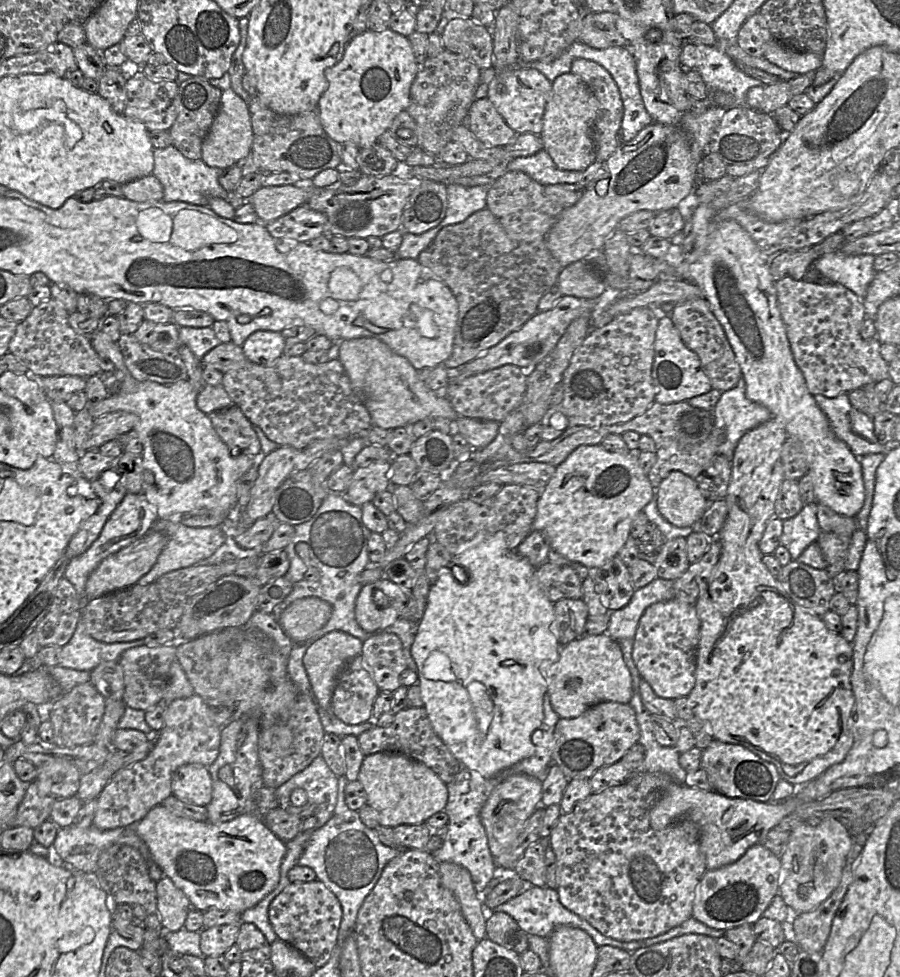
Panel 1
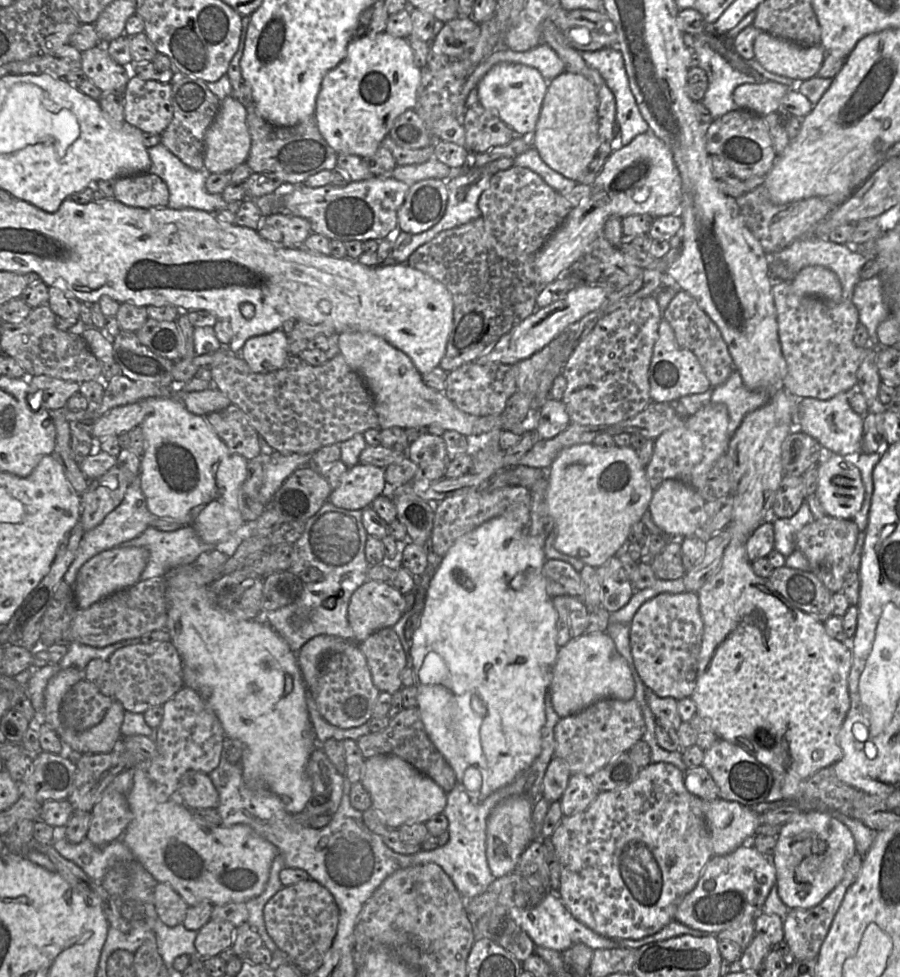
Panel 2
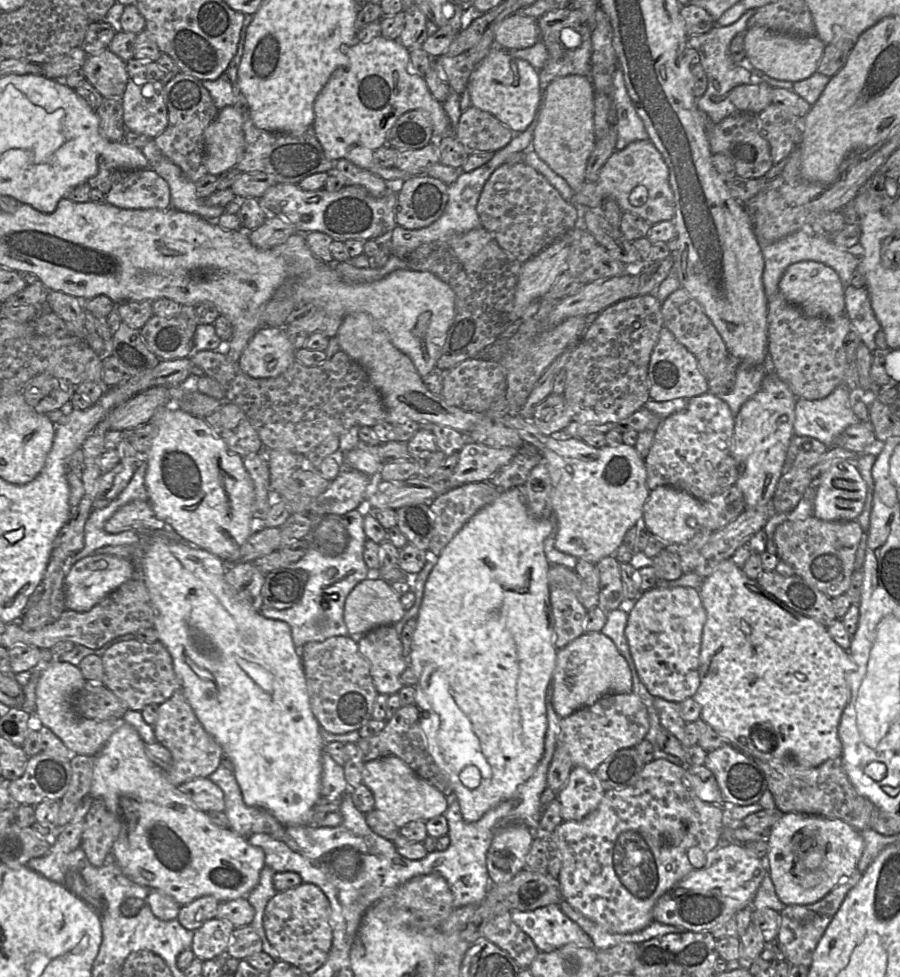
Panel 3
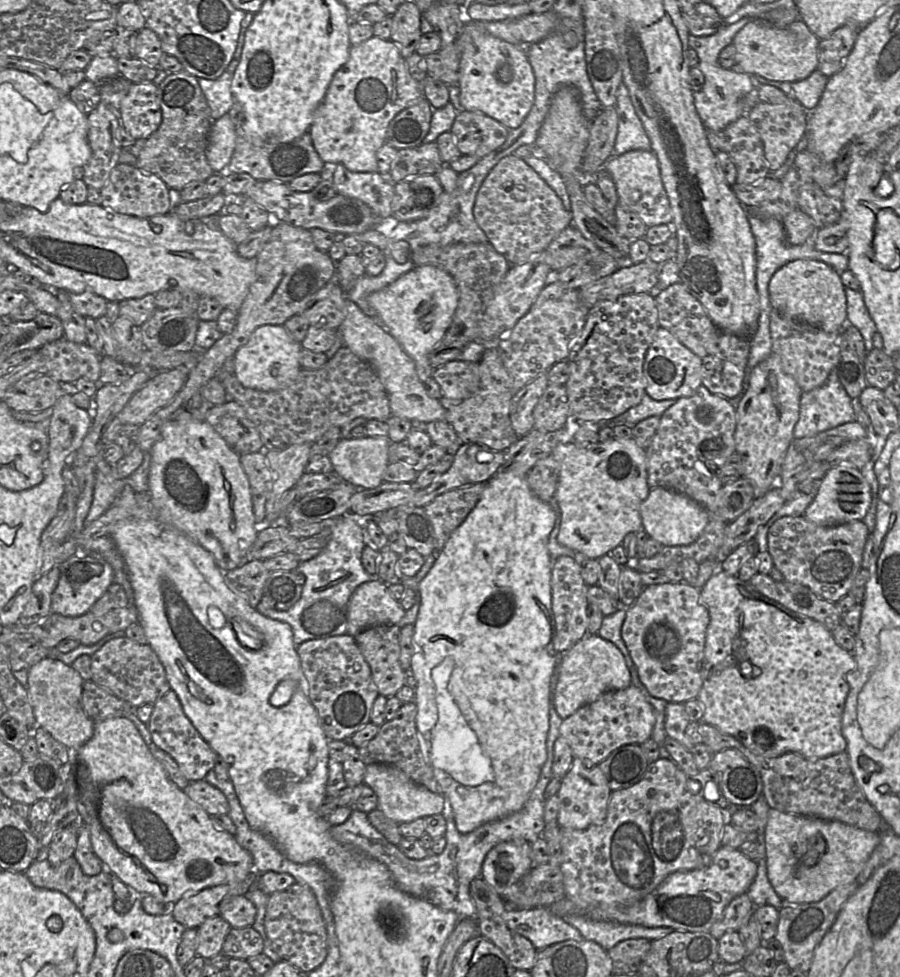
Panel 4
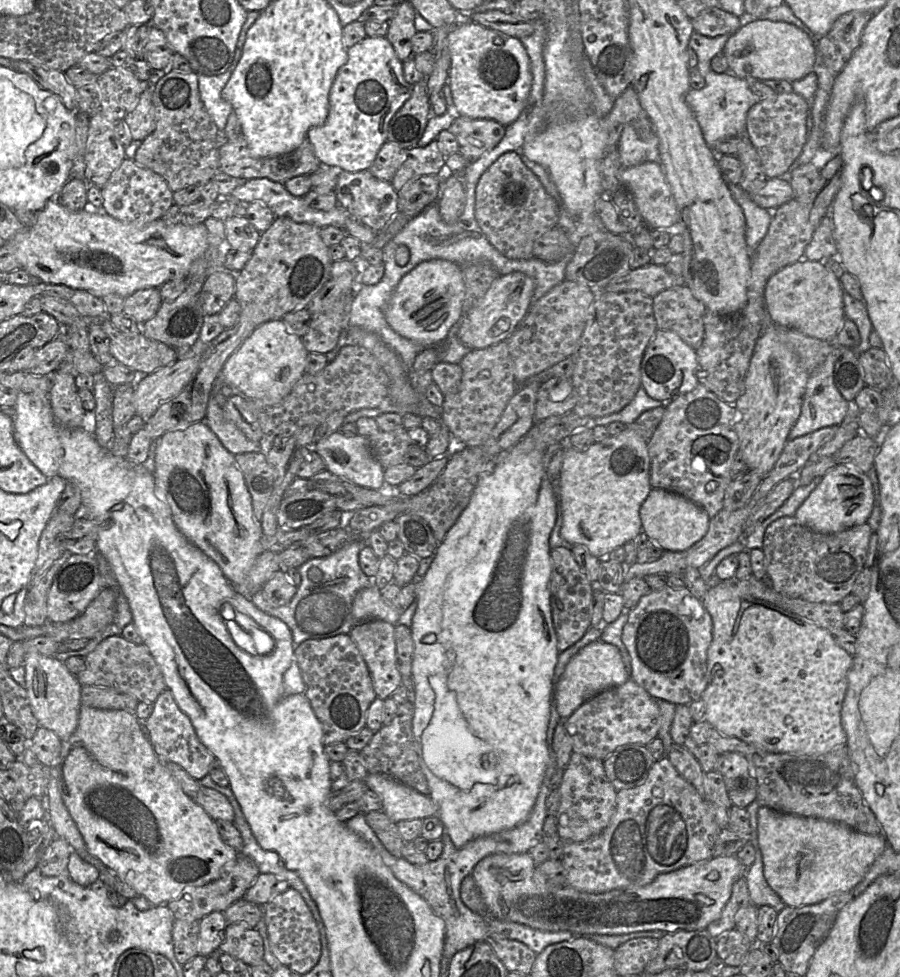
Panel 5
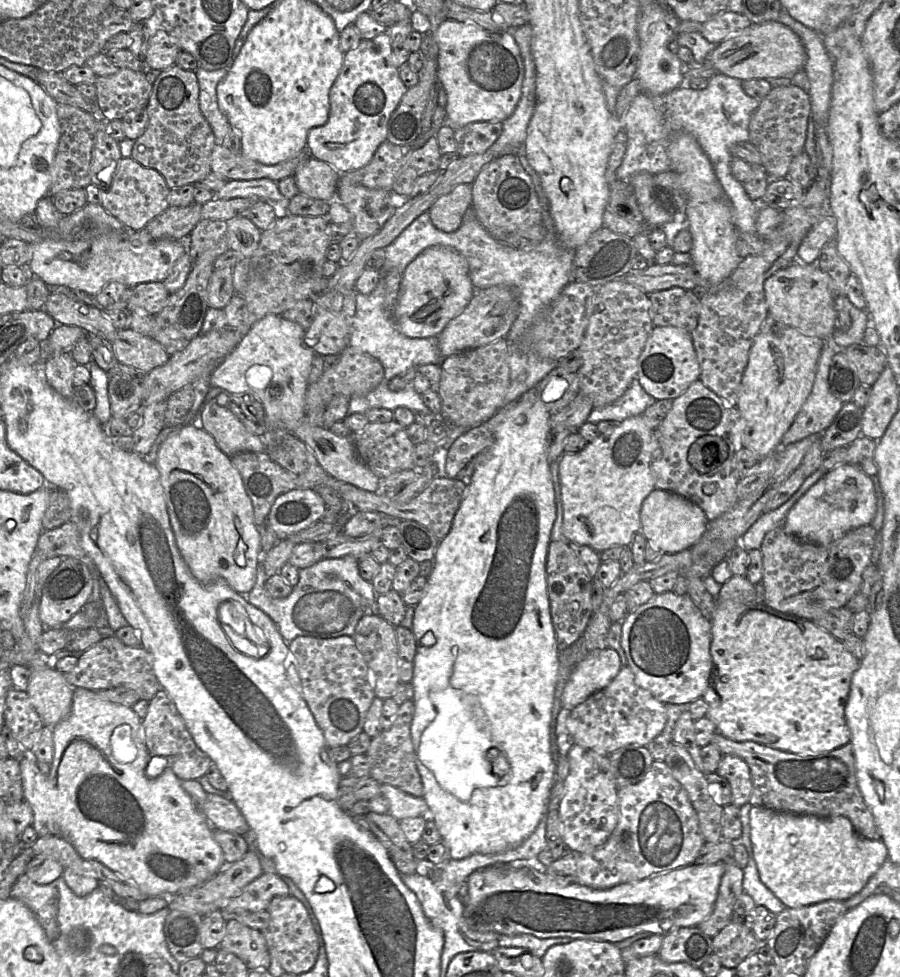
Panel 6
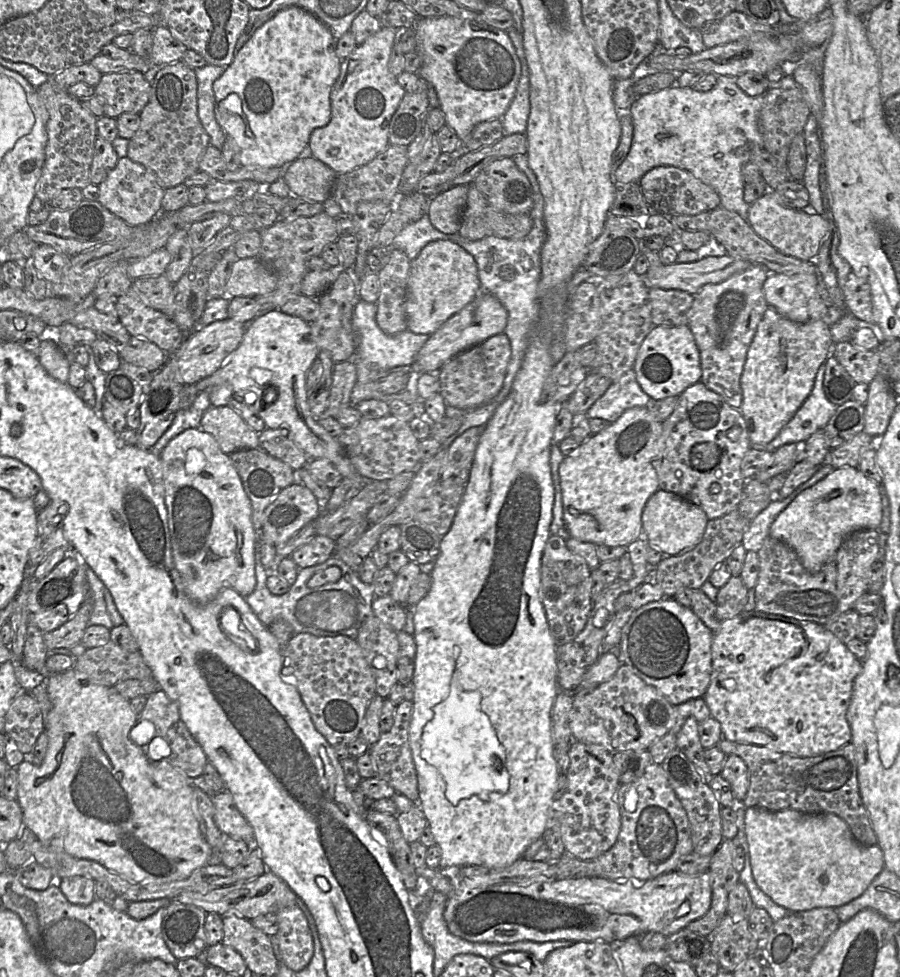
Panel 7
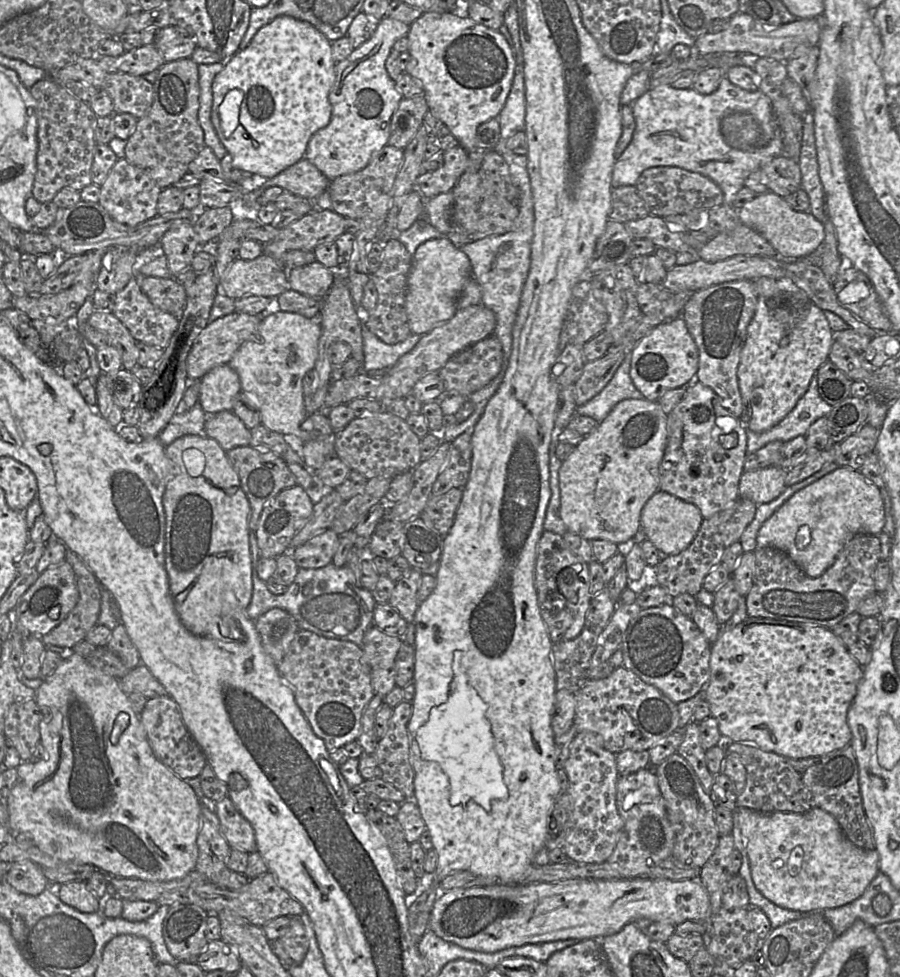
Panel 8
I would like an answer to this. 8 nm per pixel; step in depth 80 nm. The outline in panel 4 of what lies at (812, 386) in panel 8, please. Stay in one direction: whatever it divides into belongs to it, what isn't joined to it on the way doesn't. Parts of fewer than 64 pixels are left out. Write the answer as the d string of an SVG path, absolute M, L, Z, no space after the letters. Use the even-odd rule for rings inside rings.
M833 369L822 386L802 393L799 419L794 427L793 437L814 436L855 421L851 399L838 379L837 369Z

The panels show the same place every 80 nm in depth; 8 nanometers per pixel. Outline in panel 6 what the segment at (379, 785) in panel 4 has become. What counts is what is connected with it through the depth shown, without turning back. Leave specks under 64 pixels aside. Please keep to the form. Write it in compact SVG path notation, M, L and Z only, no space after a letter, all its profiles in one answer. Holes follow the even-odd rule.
M381 784L381 795L389 801L389 814L398 821L405 818L428 816L428 806L421 797L413 797L398 788Z

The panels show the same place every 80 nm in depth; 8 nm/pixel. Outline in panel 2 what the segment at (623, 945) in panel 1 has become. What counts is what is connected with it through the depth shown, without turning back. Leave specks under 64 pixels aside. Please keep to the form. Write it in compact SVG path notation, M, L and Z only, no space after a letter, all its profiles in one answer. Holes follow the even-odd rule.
M548 890L543 900L532 908L512 907L507 917L513 919L532 939L536 946L563 952L577 943L583 943L596 950L598 948L617 948L620 943L593 931L572 916L563 904L558 890Z

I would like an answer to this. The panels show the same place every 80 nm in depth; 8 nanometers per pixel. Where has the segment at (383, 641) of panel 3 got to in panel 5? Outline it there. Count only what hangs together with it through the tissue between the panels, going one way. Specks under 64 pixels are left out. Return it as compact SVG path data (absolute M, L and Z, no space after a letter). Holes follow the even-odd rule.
M382 620L356 623L350 637L364 659L378 698L390 698L402 683L397 667L395 625Z

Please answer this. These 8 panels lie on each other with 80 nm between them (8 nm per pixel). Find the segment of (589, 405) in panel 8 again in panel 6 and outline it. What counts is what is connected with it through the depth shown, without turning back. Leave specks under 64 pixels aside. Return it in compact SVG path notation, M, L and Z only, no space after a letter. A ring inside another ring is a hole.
M635 378L626 392L615 402L604 407L593 408L587 422L593 424L606 420L622 422L632 416L641 416L655 401L656 399L646 393Z

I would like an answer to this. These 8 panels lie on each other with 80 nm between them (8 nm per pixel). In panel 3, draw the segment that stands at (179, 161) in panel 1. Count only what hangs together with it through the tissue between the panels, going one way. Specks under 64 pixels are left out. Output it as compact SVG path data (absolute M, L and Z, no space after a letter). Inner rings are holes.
M153 139L141 150L149 162L149 167L168 182L171 208L203 218L219 218L226 212L224 207L206 205L205 198L197 195L195 182L189 180L179 166L162 154Z

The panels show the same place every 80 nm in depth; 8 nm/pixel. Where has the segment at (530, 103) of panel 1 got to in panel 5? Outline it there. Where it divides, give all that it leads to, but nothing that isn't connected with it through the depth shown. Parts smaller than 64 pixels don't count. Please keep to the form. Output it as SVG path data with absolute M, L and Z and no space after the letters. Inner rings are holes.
M472 21L454 25L448 34L451 65L448 84L459 116L512 124L527 104L532 86L530 60L518 38Z

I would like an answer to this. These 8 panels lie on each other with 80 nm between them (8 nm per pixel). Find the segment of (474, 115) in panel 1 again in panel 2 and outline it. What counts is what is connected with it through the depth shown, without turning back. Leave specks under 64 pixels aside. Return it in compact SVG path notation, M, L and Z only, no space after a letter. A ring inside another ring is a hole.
M479 102L466 109L462 125L465 129L466 149L471 154L506 145L514 138L514 131L495 112Z

